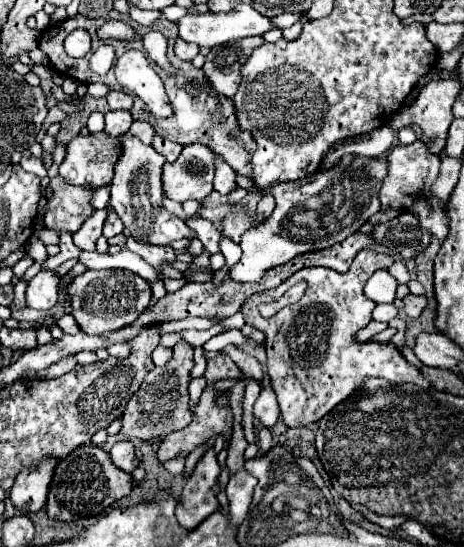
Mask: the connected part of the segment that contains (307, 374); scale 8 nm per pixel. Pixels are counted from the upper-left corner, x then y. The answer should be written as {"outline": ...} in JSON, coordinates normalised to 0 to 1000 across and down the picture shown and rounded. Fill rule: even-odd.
{"outline":[[[782,455],[765,466],[761,484],[748,499],[726,499],[705,488],[657,488],[631,499],[601,525],[569,536],[578,537],[582,552],[591,552],[640,514],[662,514],[662,532],[644,547],[644,554],[606,565],[593,580],[567,583],[558,576],[554,558],[571,554],[571,539],[558,536],[537,543],[537,550],[519,558],[524,576],[506,572],[502,580],[489,580],[485,587],[472,587],[444,603],[394,603],[388,607],[390,614],[422,636],[489,601],[519,601],[528,590],[567,605],[575,616],[580,689],[597,718],[610,773],[619,781],[649,781],[688,770],[718,748],[718,740],[744,733],[744,726],[752,726],[782,700],[787,689],[825,689],[843,700],[894,700],[899,707],[925,711],[929,700],[907,686],[899,671],[873,660],[851,631],[813,623],[778,627],[765,620],[765,609],[791,598],[791,590],[800,587],[800,569],[808,561],[808,554],[787,543],[782,525],[813,492],[838,488],[843,481],[847,470],[813,463],[804,455]]]}

